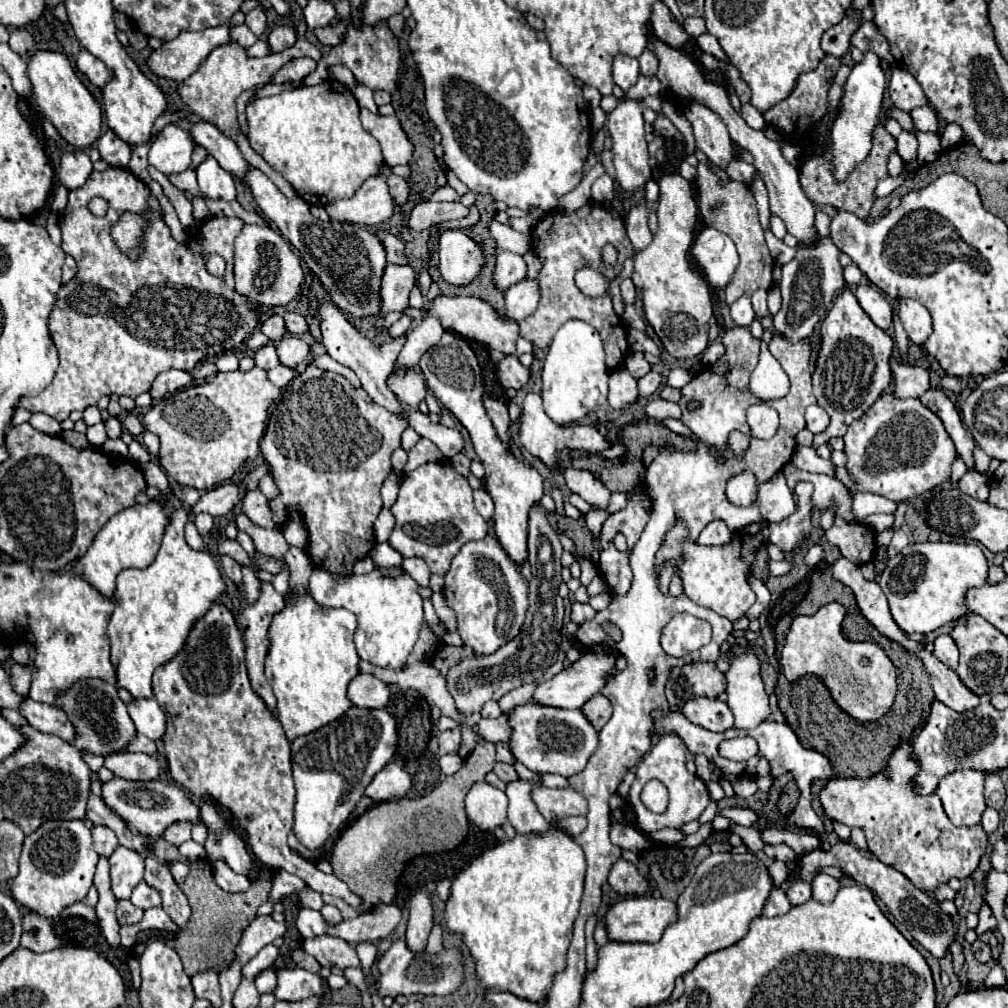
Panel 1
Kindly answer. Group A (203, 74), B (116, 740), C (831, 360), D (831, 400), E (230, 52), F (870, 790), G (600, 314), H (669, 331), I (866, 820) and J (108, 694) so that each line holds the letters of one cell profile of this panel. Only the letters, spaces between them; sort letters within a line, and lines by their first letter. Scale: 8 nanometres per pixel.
A E
B J
C D
F I
G
H

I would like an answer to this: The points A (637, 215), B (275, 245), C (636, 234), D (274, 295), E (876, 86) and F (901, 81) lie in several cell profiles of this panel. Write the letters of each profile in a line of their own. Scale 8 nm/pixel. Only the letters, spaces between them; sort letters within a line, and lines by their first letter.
A C
B D
E
F

